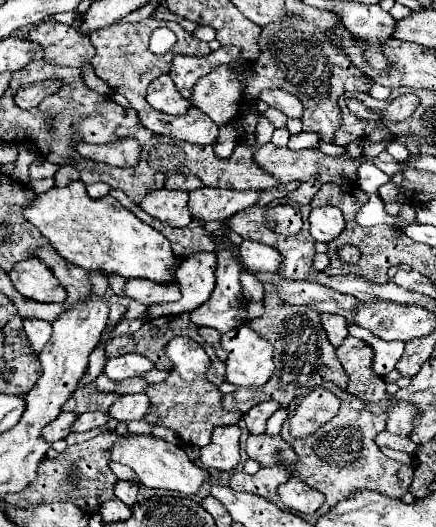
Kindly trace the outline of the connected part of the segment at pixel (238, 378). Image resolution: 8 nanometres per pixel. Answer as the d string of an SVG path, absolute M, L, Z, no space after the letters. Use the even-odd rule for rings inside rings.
M248 324L222 334L222 348L228 354L226 382L236 386L262 386L274 372L274 348Z

